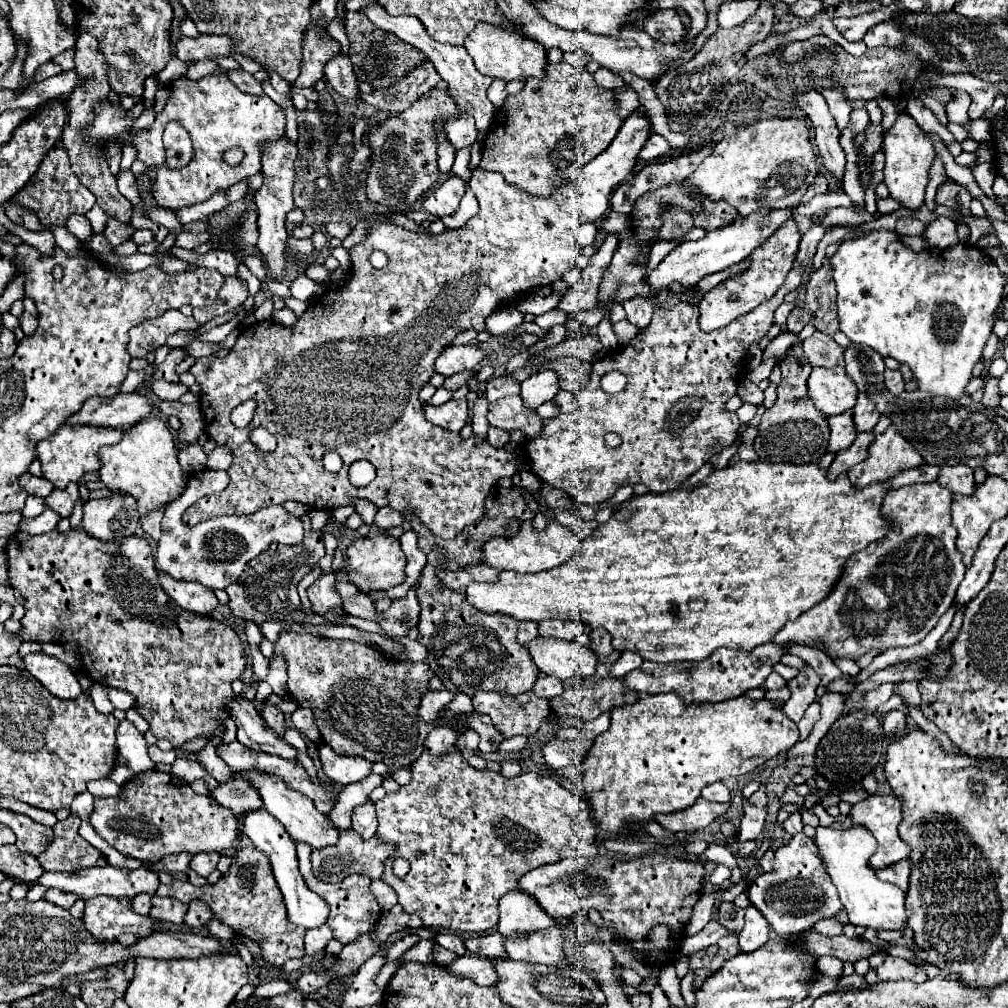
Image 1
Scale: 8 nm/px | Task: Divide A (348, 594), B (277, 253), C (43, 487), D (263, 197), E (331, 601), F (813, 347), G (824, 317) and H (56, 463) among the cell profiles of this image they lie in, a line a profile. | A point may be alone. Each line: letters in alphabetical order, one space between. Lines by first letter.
A
B D
C
E
F
G
H

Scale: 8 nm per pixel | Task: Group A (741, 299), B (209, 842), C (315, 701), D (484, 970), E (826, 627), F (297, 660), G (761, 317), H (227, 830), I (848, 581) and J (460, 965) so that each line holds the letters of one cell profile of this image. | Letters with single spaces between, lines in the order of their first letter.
A
B H
C F
D J
E I
G

